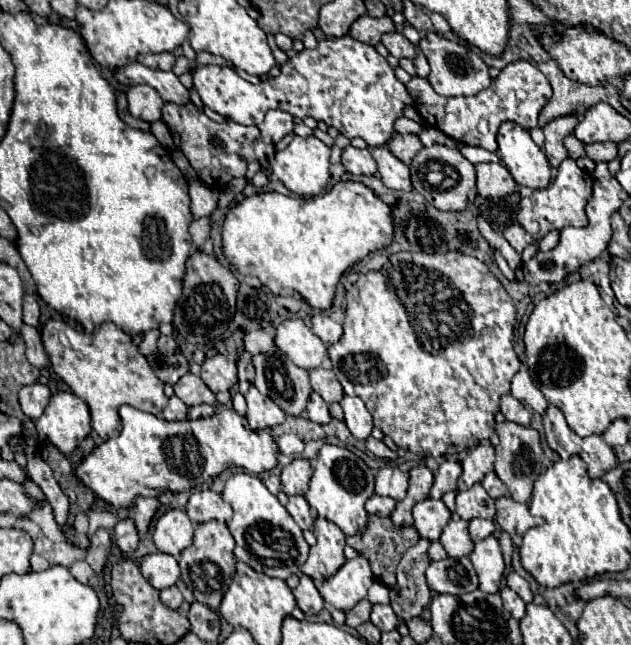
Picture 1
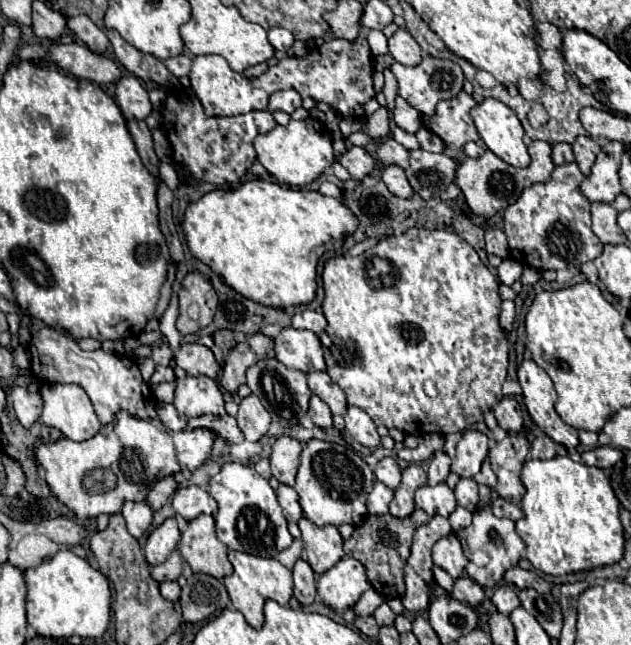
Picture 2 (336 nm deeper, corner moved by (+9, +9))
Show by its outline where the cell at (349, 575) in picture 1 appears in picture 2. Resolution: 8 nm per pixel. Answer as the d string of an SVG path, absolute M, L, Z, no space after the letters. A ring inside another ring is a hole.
M344 555L332 569L320 575L316 587L320 601L342 613L352 607L366 589L370 589L370 583L364 565L358 559Z

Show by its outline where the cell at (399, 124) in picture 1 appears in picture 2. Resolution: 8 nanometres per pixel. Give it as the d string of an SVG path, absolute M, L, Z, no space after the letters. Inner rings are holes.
M384 69L384 75L386 75L386 81L384 81L384 95L386 95L386 107L390 111L394 111L394 97L398 93L398 81L394 77L394 73L390 69Z

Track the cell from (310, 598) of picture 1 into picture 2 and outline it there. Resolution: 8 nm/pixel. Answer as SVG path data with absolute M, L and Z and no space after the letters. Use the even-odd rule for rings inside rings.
M298 559L292 569L292 575L294 575L294 597L302 605L310 605L316 599L316 577L312 567L306 561Z

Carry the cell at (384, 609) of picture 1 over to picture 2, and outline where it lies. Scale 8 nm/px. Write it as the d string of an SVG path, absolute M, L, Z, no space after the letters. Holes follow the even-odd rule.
M382 603L382 605L374 611L374 619L376 619L380 625L394 625L396 615L392 613L392 609L390 609L386 603Z

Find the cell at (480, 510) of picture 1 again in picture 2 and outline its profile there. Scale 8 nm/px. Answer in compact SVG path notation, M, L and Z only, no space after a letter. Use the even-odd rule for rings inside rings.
M460 479L456 489L456 503L468 511L476 511L478 505L478 483L474 479Z

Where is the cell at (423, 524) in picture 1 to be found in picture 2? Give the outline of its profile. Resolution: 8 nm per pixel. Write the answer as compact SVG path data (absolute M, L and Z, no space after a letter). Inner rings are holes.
M422 485L416 491L416 507L424 509L430 517L434 515L442 515L448 517L454 509L456 509L456 501L454 501L454 491L446 485Z

